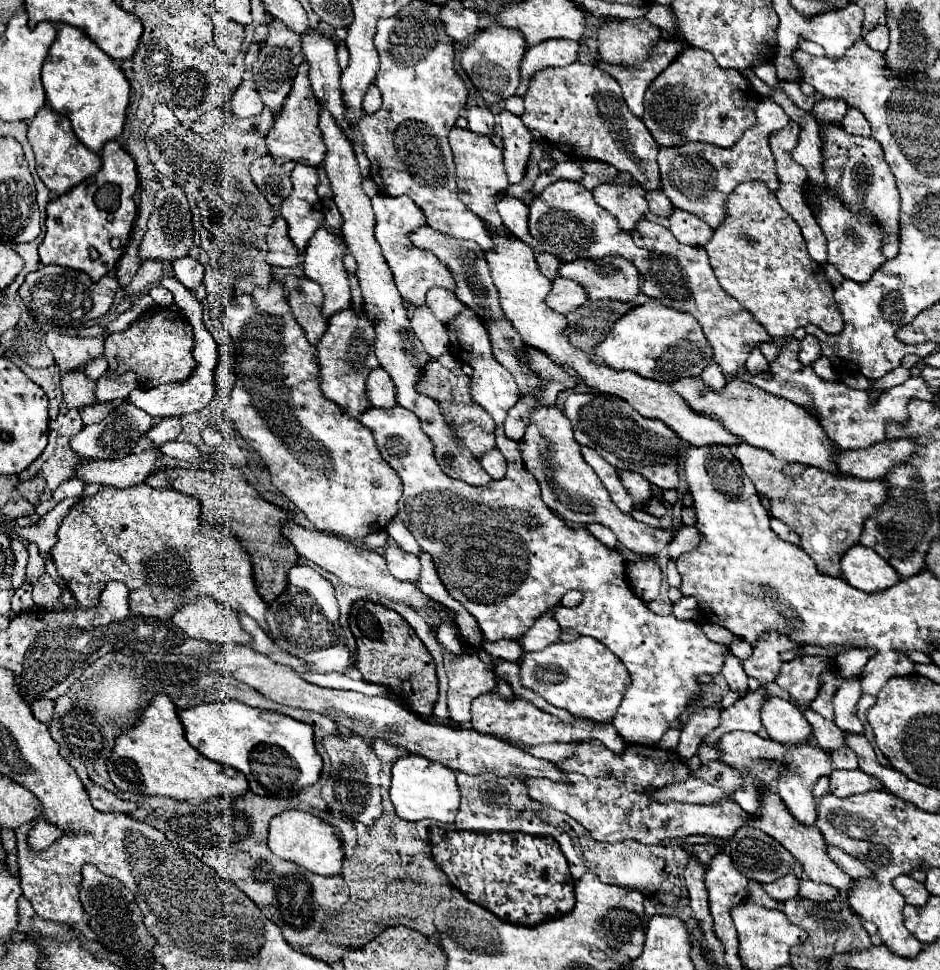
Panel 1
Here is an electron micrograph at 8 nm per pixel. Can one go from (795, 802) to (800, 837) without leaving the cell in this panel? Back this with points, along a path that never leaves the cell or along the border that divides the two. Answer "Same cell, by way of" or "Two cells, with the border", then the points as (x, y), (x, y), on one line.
Two cells, with the border (775, 791), (782, 798), (787, 811), (795, 820), (795, 823), (803, 824), (803, 827), (814, 827), (815, 825)

